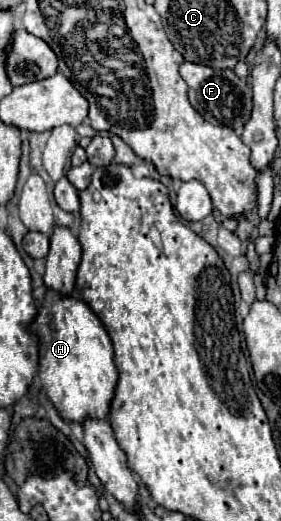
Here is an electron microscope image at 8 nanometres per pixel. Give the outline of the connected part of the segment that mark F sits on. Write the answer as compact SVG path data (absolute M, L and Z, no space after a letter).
M184 63L180 67L182 79L188 83L188 95L190 103L206 121L214 125L226 125L234 129L238 135L242 133L246 121L252 115L252 89L246 79L240 79L232 69L214 69L208 65L198 65L198 63Z

